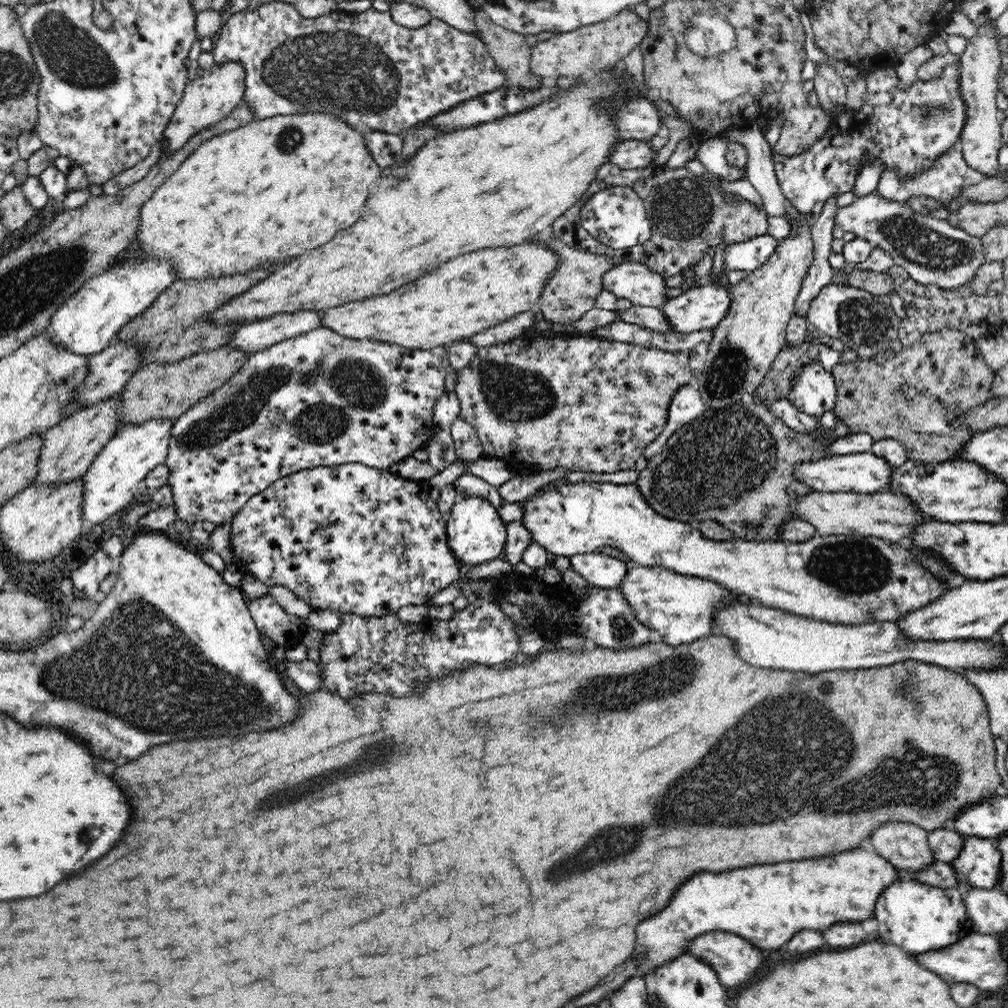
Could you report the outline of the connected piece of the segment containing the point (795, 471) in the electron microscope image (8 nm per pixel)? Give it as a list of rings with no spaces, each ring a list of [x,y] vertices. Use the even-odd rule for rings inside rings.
[[[872,451],[857,452],[838,456],[825,456],[820,460],[806,460],[792,466],[792,475],[798,481],[808,486],[810,492],[845,492],[856,494],[872,494],[885,490],[890,482],[893,468],[886,463],[886,459],[876,456]]]

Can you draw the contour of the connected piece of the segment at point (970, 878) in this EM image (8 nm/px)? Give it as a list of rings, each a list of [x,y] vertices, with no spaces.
[[[964,835],[964,844],[960,847],[958,856],[948,862],[960,887],[966,883],[971,889],[995,889],[1002,855],[994,839]]]

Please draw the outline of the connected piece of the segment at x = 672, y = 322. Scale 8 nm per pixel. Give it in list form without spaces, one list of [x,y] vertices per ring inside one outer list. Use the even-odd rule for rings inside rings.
[[[713,282],[688,289],[688,292],[667,300],[661,310],[668,319],[671,332],[692,334],[714,330],[728,313],[731,304],[729,292],[730,288],[725,282]]]

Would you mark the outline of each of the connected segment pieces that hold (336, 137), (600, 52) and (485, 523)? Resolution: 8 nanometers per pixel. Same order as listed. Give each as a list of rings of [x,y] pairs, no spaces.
[[[289,114],[276,115],[261,121],[250,121],[248,124],[219,135],[214,135],[210,140],[204,141],[193,151],[182,164],[158,186],[154,194],[142,204],[140,208],[140,224],[136,228],[134,241],[138,243],[145,258],[166,259],[173,264],[177,280],[218,280],[228,276],[246,274],[248,271],[258,270],[258,266],[264,268],[280,267],[290,262],[294,257],[303,255],[309,250],[322,246],[324,242],[330,242],[338,230],[350,228],[358,218],[360,210],[370,194],[370,188],[380,178],[380,166],[372,160],[368,154],[362,132],[346,125],[344,121],[328,114]]]
[[[620,11],[608,20],[597,22],[588,26],[582,26],[570,32],[555,33],[550,39],[536,43],[531,47],[530,71],[531,74],[540,77],[540,82],[544,78],[558,80],[559,78],[588,78],[592,75],[610,72],[620,65],[621,60],[630,54],[638,46],[649,30],[649,23],[646,23],[633,11]]]
[[[480,497],[458,499],[446,516],[446,542],[452,555],[456,557],[460,569],[498,558],[506,543],[506,527],[502,523],[496,507]]]

